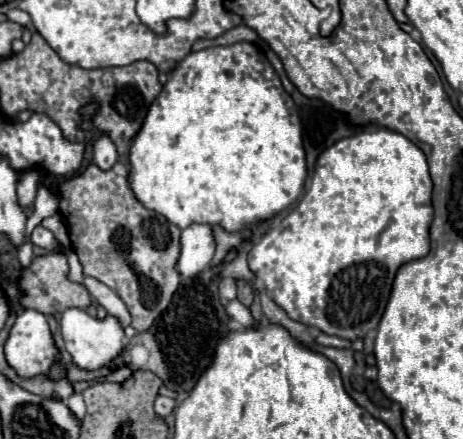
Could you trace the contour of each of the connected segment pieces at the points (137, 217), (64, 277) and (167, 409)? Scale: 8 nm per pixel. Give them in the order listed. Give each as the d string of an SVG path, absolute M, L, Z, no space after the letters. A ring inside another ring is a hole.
M117 162L109 172L101 172L95 164L91 164L89 168L85 168L83 174L63 180L57 192L59 192L59 212L69 222L71 244L83 264L83 272L107 284L111 290L115 290L119 298L125 302L127 310L131 312L133 318L131 326L137 332L145 332L153 324L153 320L167 308L171 296L179 286L175 262L179 256L181 230L175 224L171 224L165 216L147 210L135 198L129 186L129 168L123 162Z
M51 252L49 256L35 258L33 264L35 264L35 272L31 268L27 268L27 270L23 270L23 276L19 280L19 286L23 288L21 304L25 308L39 310L49 316L49 314L61 314L71 306L83 308L83 310L91 306L91 296L89 296L87 288L83 284L69 280L69 266L67 266L67 258L63 252Z
M157 396L155 398L155 412L159 414L159 416L167 416L167 414L171 414L173 412L173 408L175 408L175 400L173 398L167 398L167 396Z

